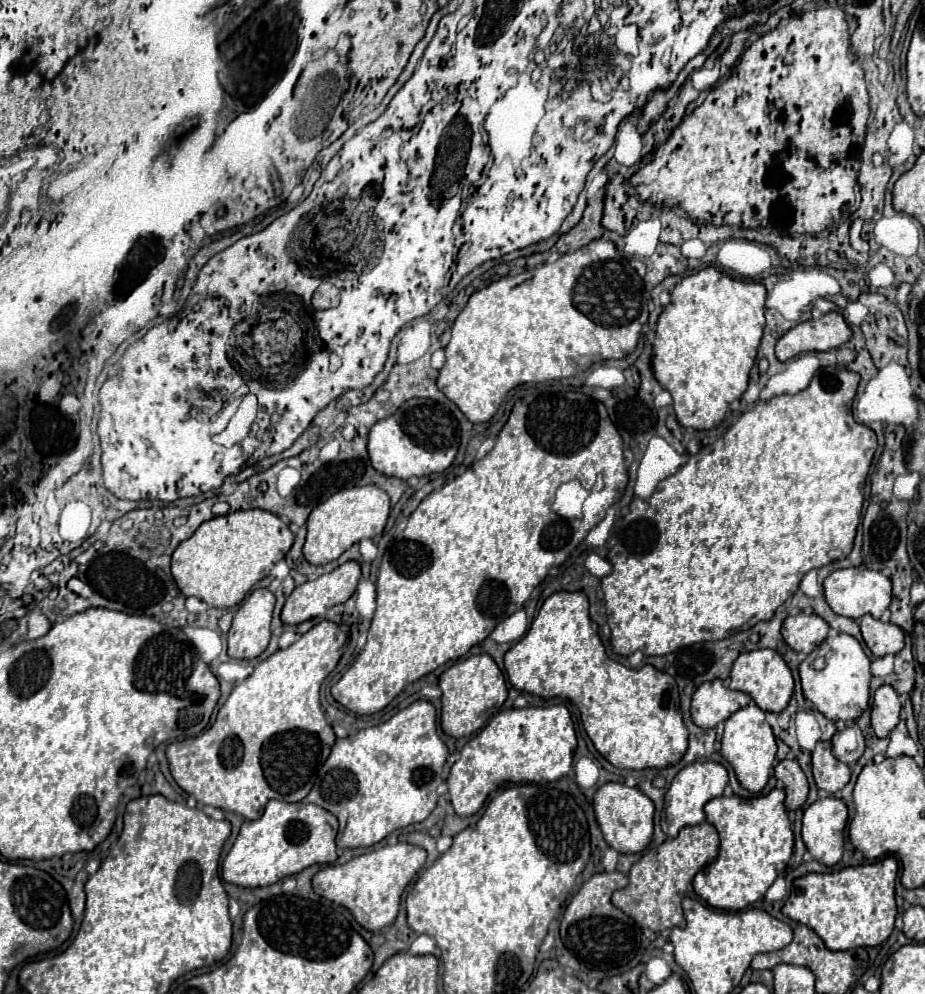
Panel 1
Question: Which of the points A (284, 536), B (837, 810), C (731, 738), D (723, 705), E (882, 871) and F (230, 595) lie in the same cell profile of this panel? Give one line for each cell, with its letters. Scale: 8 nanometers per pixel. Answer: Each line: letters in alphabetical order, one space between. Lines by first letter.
A F
B
C
D
E

